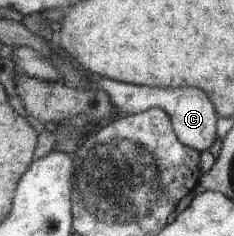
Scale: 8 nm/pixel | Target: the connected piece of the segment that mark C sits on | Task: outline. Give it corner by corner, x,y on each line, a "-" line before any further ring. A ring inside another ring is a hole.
90,74
87,83
91,90
102,90
112,97
113,105
117,111
124,111
128,114
137,114
150,108
162,108
170,115
173,130
177,133
178,139
183,144
197,149
198,151
208,150
210,145
216,141
216,117
214,106
209,95
194,87
184,89
152,89
152,87
127,84
110,78
103,78
98,74

